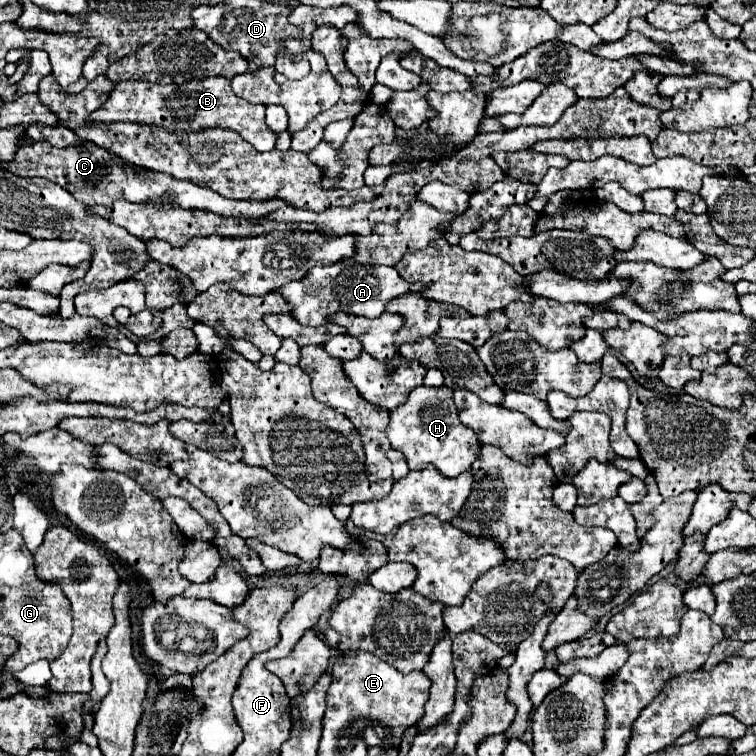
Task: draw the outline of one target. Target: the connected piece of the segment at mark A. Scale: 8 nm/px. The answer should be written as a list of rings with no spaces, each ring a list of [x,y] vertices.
[[[337,262],[329,266],[313,266],[307,272],[307,276],[303,276],[301,280],[287,282],[275,292],[279,292],[293,306],[291,316],[299,324],[321,326],[327,322],[327,316],[335,312],[375,318],[385,312],[385,306],[391,298],[419,290],[421,284],[405,282],[391,266],[375,266],[375,264],[357,266],[357,262]]]

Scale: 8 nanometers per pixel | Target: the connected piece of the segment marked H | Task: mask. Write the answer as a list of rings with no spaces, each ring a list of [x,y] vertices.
[[[417,386],[409,394],[407,402],[391,412],[387,436],[391,446],[405,454],[411,470],[421,470],[425,464],[433,464],[441,474],[449,478],[467,472],[479,450],[477,434],[459,420],[453,402],[453,390],[447,386]]]

